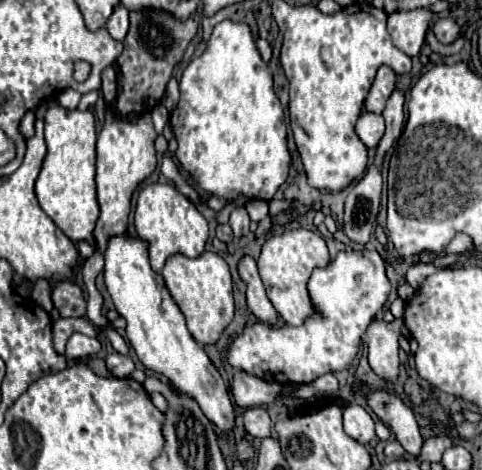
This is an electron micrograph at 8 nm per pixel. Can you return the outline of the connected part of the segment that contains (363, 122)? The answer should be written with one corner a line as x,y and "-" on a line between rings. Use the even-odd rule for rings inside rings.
362,113
358,123
356,123
356,135
360,137
360,141
368,147
374,149
378,145
378,141
384,135
384,119
382,115
374,115
374,113

